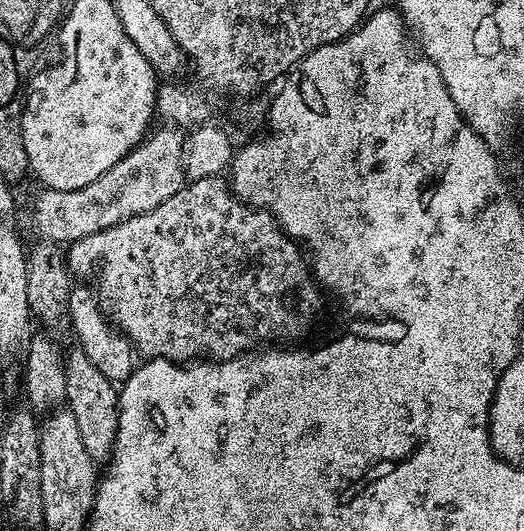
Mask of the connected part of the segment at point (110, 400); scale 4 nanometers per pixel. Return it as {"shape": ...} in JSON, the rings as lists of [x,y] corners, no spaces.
{"shape":[[[79,345],[72,347],[64,356],[64,372],[66,373],[66,408],[72,413],[78,425],[79,436],[84,448],[96,461],[104,461],[111,456],[118,429],[118,409],[120,396],[117,384],[114,384],[98,370],[82,353]]]}

